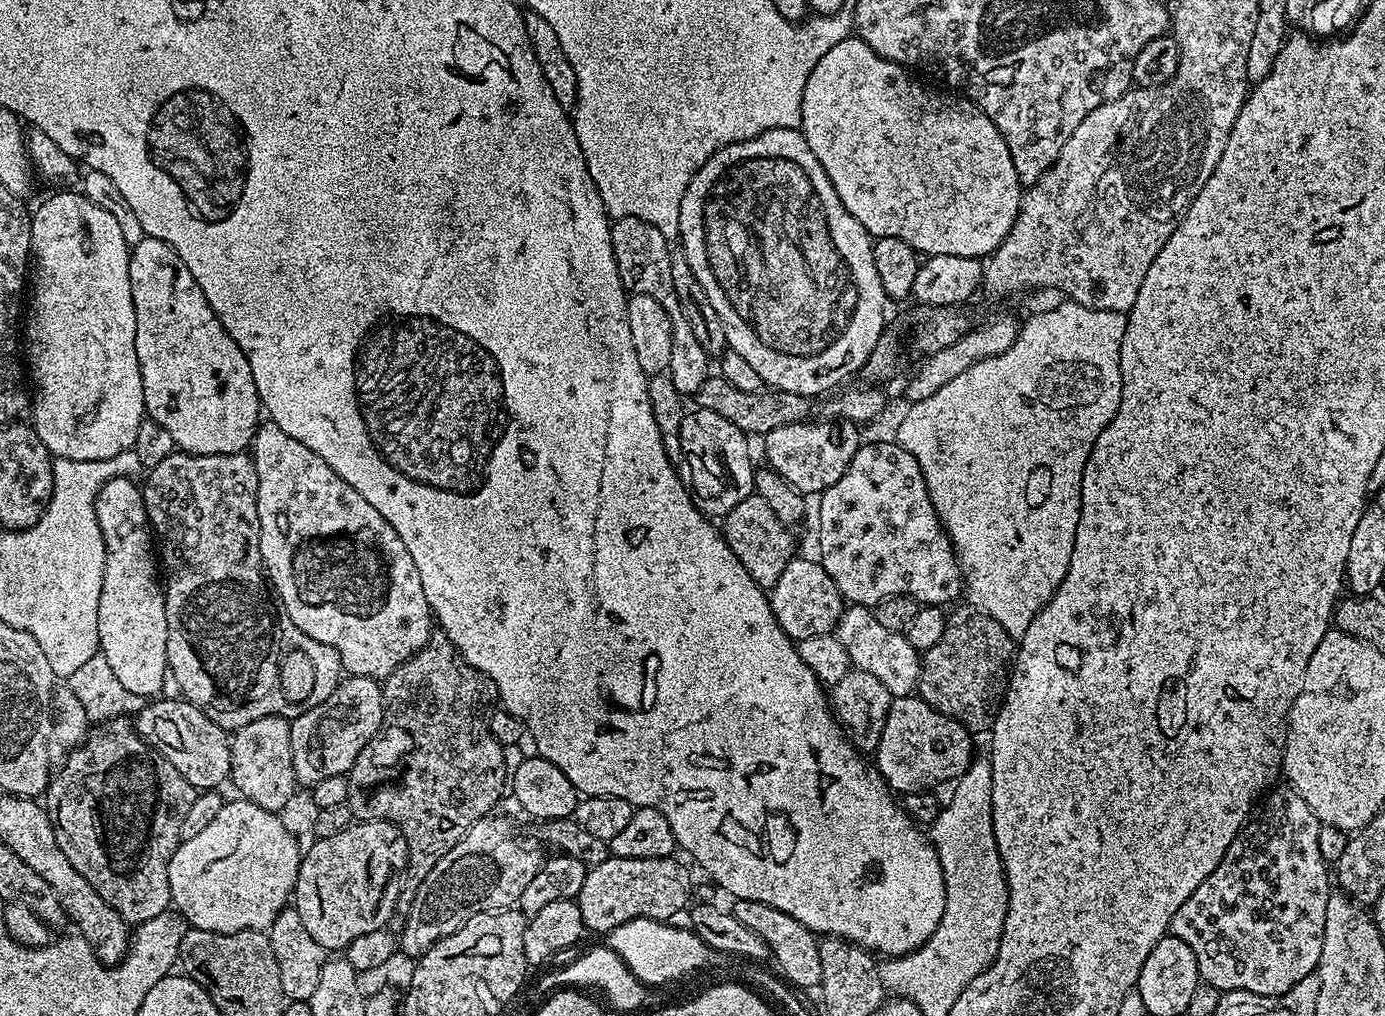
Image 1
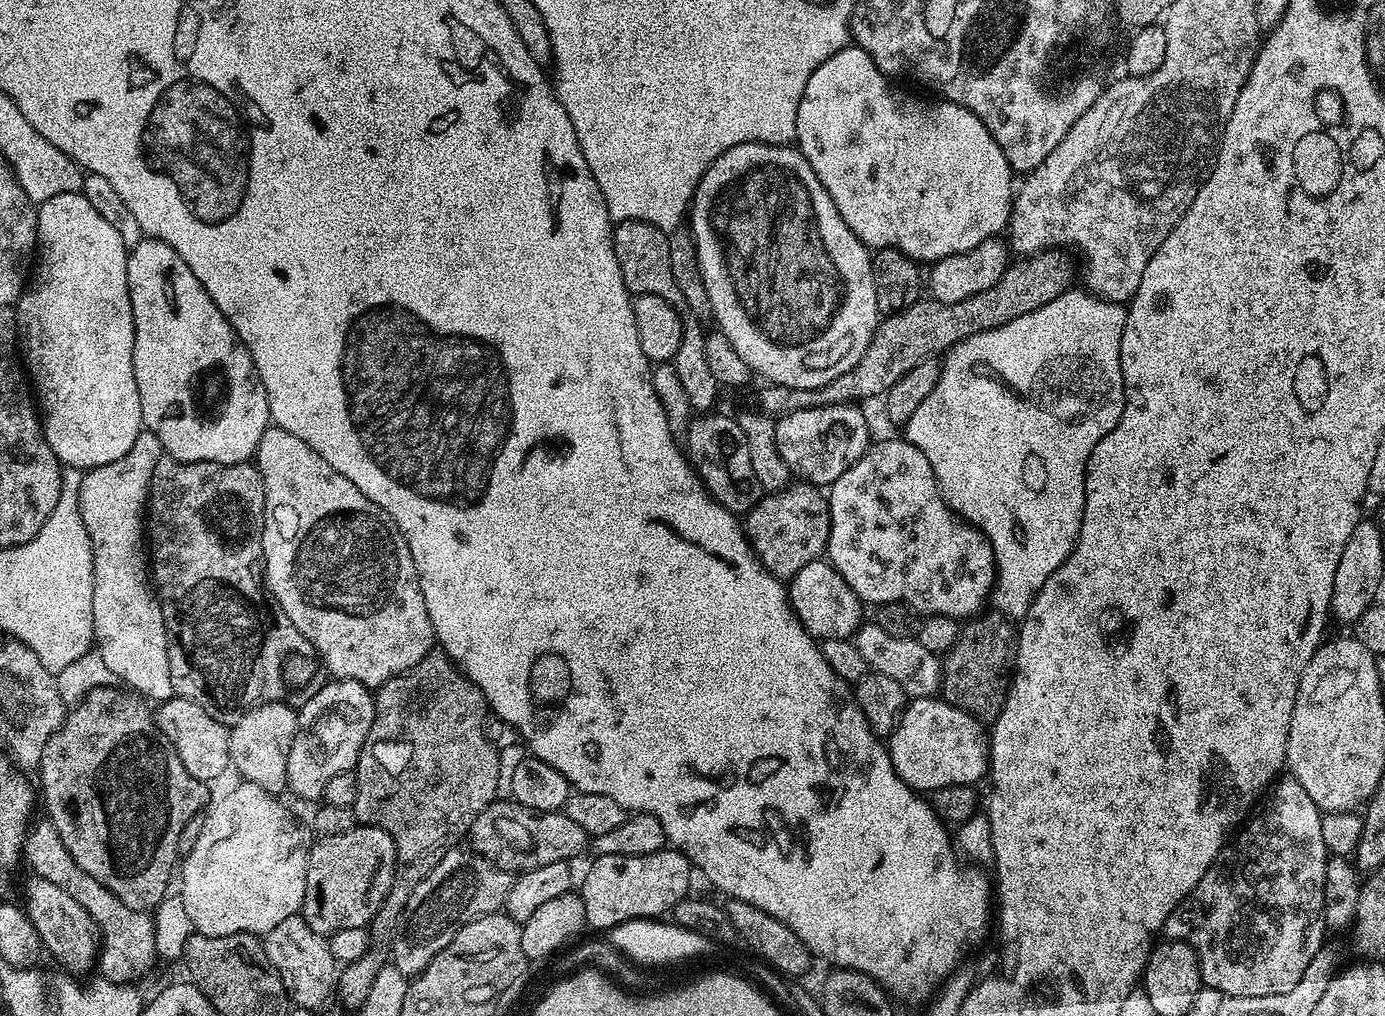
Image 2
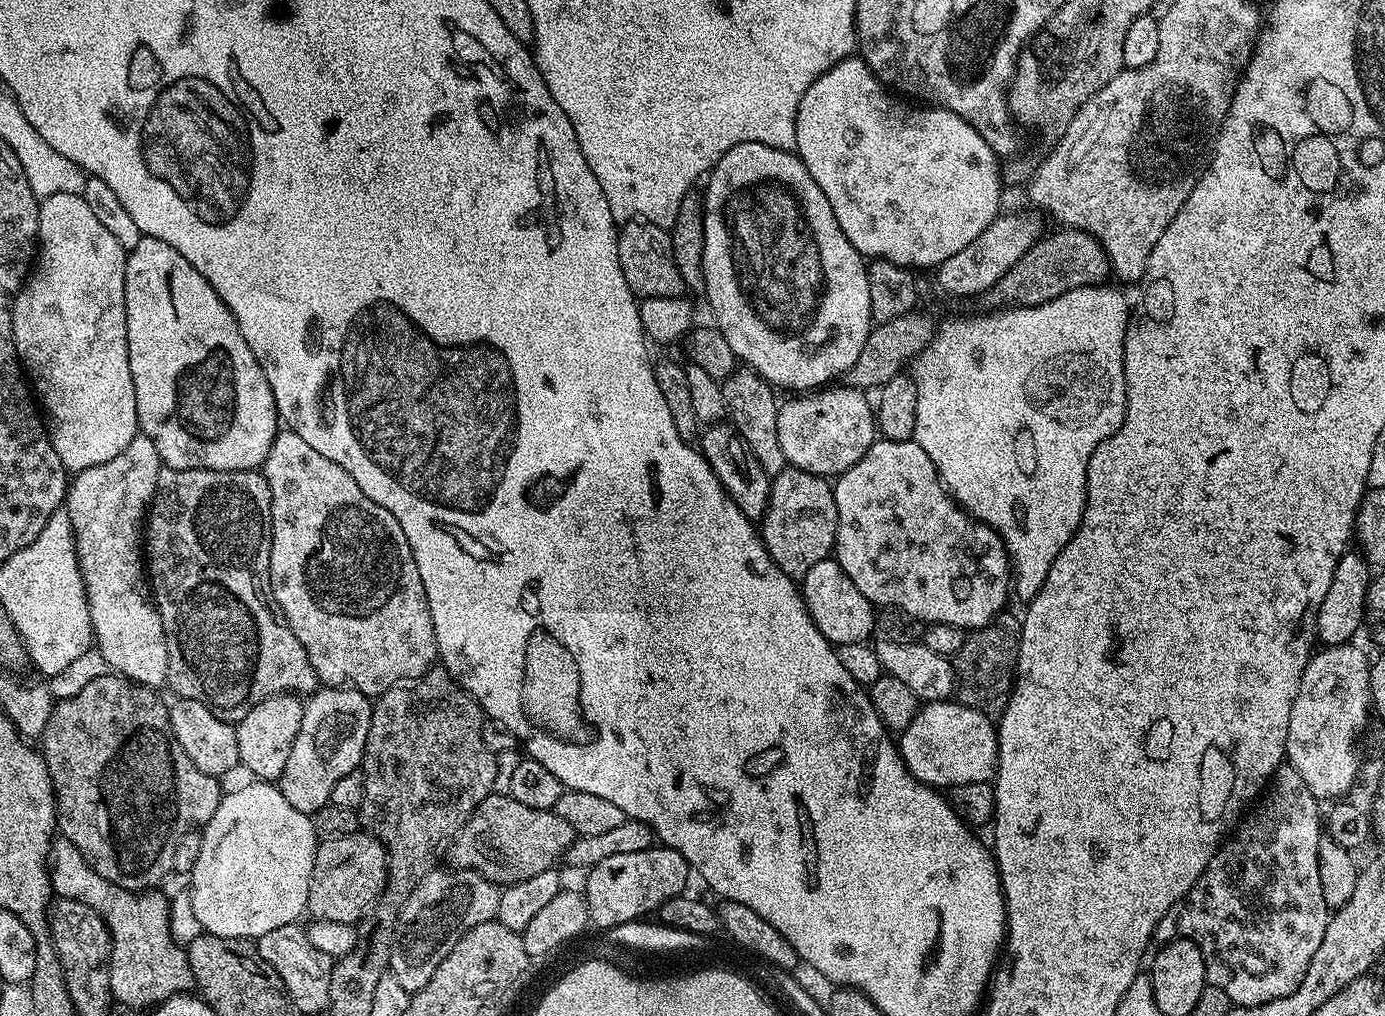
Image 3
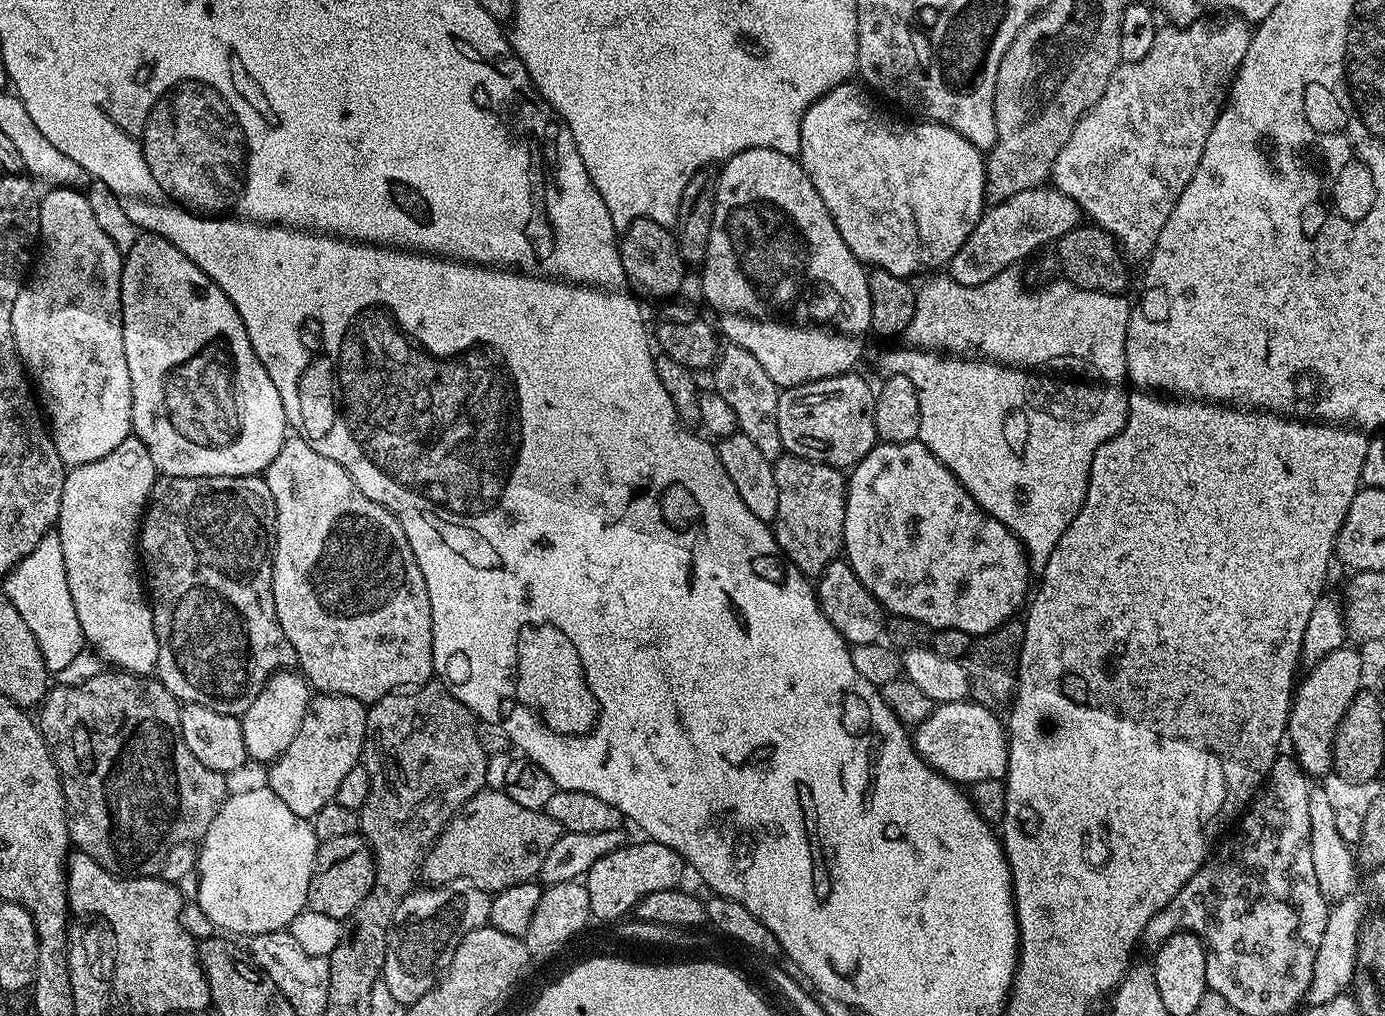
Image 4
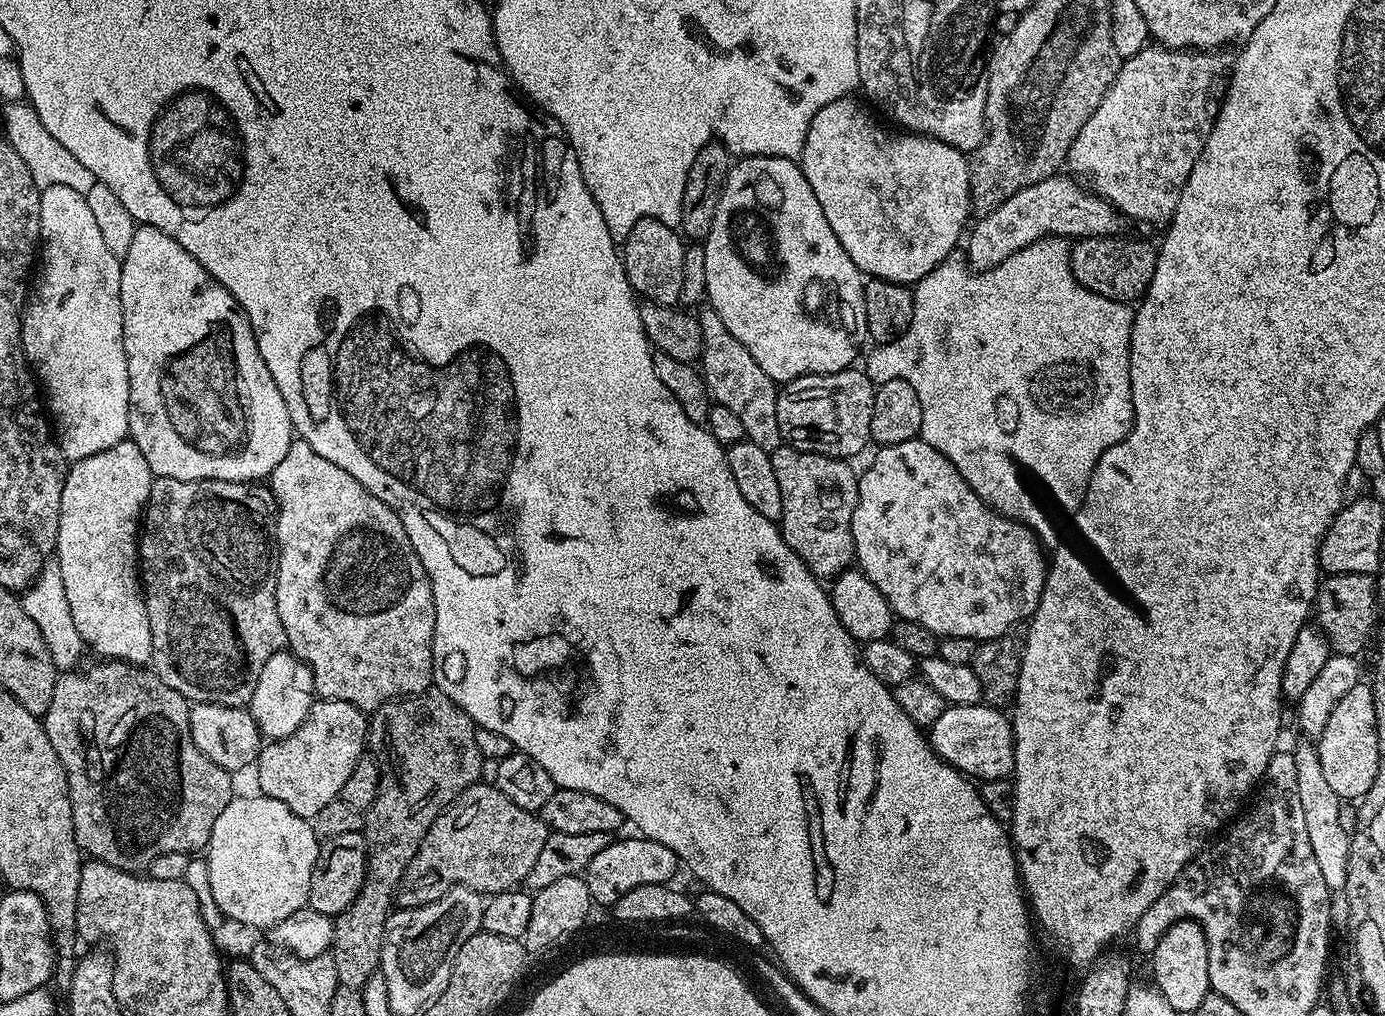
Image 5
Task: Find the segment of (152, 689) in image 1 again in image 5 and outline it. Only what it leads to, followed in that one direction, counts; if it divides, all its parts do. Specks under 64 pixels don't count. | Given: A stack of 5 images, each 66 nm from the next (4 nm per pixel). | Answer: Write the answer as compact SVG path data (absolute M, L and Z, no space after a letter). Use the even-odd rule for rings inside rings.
M130 438L75 461L69 467L62 486L62 510L54 553L55 563L59 564L62 574L62 586L66 590L66 602L70 602L74 626L78 626L78 634L85 645L100 655L97 657L122 660L137 666L147 665L152 659L150 618L146 614L138 567L138 533L153 479L146 458L142 458L142 450L138 450Z

